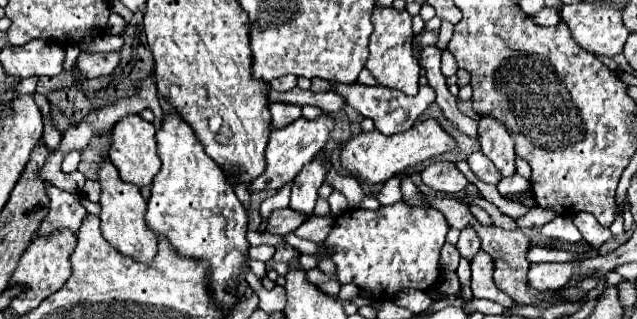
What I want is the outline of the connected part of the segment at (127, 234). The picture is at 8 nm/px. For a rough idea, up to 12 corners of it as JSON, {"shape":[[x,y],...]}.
{"shape":[[100,166],[104,238],[124,256],[152,264],[158,238],[146,228],[146,198]]}

